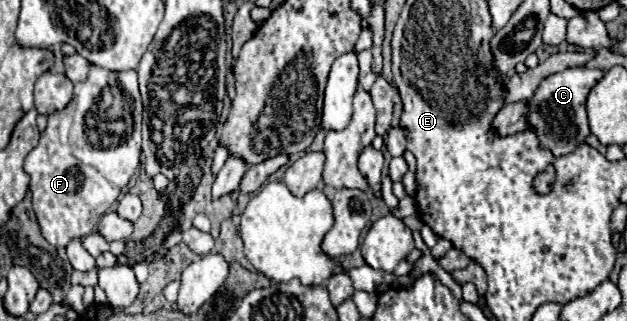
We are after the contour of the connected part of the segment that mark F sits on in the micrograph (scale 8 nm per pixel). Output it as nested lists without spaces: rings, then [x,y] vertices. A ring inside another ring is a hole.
[[[90,63],[88,77],[74,85],[72,101],[48,115],[48,125],[40,133],[38,145],[28,153],[24,169],[30,175],[32,207],[42,231],[42,237],[56,247],[66,247],[72,239],[82,239],[96,229],[96,223],[116,203],[122,189],[128,185],[136,167],[140,165],[140,123],[142,123],[142,99],[138,91],[136,73],[114,73]],[[104,91],[110,93],[108,111],[100,103]]]

